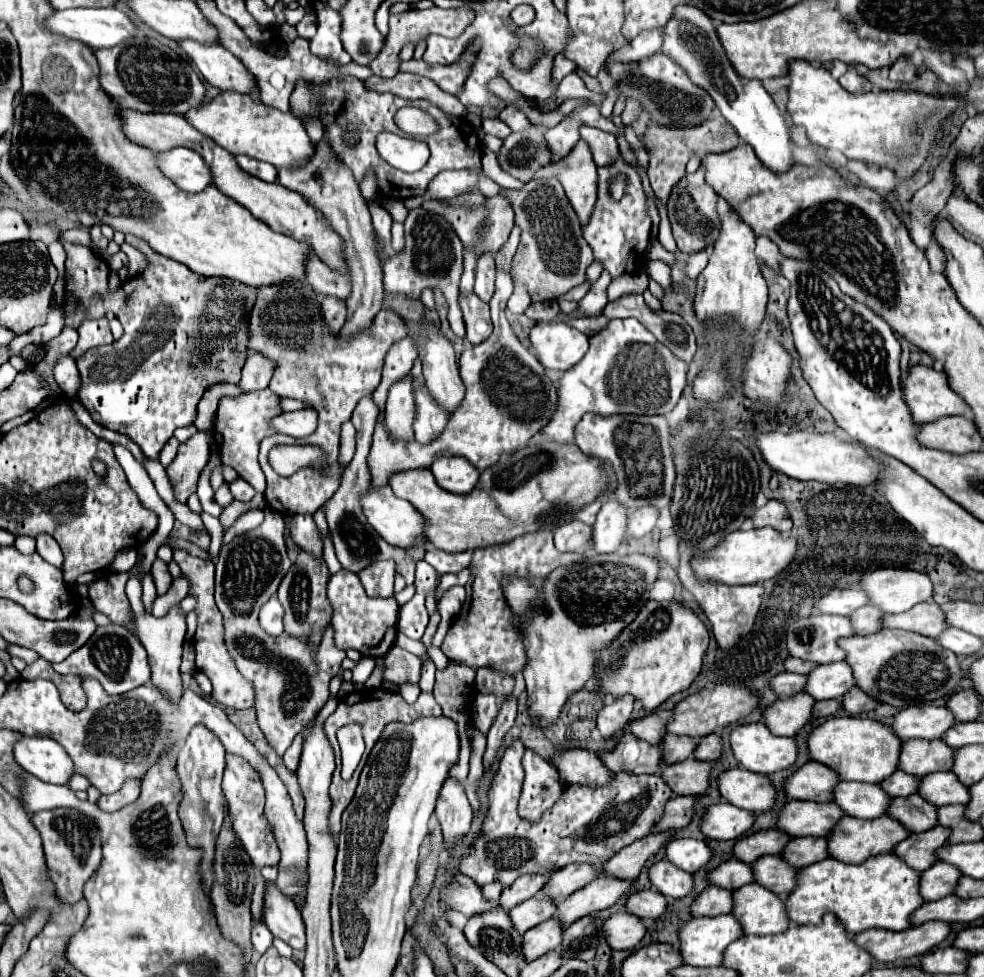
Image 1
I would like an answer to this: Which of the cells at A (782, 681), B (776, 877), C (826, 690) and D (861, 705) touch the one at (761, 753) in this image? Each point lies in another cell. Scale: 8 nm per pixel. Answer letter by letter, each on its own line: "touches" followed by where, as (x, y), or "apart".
A: apart
B: apart
C: apart
D: apart

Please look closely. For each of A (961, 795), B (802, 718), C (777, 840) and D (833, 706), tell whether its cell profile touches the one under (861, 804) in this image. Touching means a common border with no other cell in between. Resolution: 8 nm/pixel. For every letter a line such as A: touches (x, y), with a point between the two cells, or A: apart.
A: apart
B: apart
C: apart
D: apart

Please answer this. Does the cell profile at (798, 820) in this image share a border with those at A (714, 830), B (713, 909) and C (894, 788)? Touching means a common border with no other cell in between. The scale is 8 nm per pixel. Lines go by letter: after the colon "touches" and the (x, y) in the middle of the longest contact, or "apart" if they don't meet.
A: apart
B: apart
C: apart

